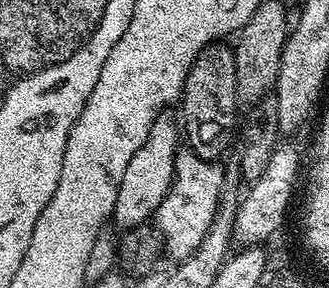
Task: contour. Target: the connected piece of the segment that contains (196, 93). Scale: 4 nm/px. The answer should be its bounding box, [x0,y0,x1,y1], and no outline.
[182,41,238,161]

